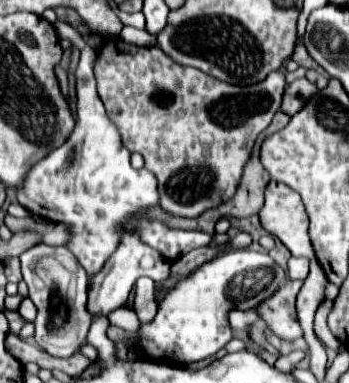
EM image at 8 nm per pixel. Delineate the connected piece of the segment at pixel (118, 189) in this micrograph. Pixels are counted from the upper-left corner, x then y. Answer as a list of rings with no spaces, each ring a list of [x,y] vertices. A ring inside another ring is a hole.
[[[57,20],[54,26],[60,38],[69,39],[80,51],[80,64],[78,64],[78,70],[76,70],[78,122],[76,122],[76,128],[74,128],[72,136],[60,148],[54,148],[52,152],[48,152],[48,156],[44,156],[44,160],[38,160],[28,170],[28,176],[24,178],[24,182],[22,182],[20,190],[18,190],[18,202],[24,208],[28,208],[32,214],[48,218],[52,222],[66,222],[72,228],[72,238],[70,238],[70,242],[66,246],[78,258],[78,262],[88,272],[88,276],[94,276],[96,272],[100,272],[100,268],[104,266],[104,260],[108,260],[108,256],[116,250],[124,230],[132,230],[132,228],[138,230],[142,234],[142,240],[148,246],[156,248],[170,262],[178,260],[180,256],[184,256],[186,252],[190,252],[194,248],[208,246],[214,240],[212,234],[206,234],[206,232],[200,232],[200,230],[172,230],[172,228],[164,226],[158,220],[130,220],[130,216],[134,212],[138,212],[140,208],[158,204],[156,178],[146,168],[134,170],[130,166],[130,152],[126,148],[120,148],[120,134],[118,134],[116,126],[108,120],[104,104],[102,104],[102,100],[100,100],[100,96],[96,92],[96,80],[94,80],[95,50],[67,23]],[[118,224],[124,224],[124,230],[118,230]]]

